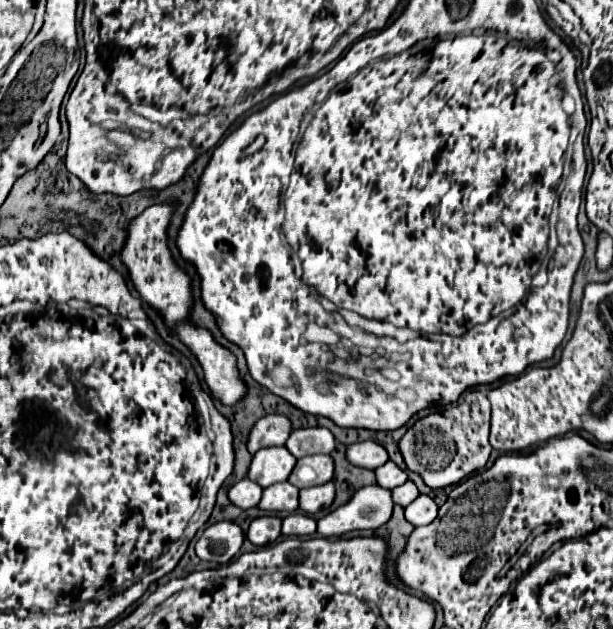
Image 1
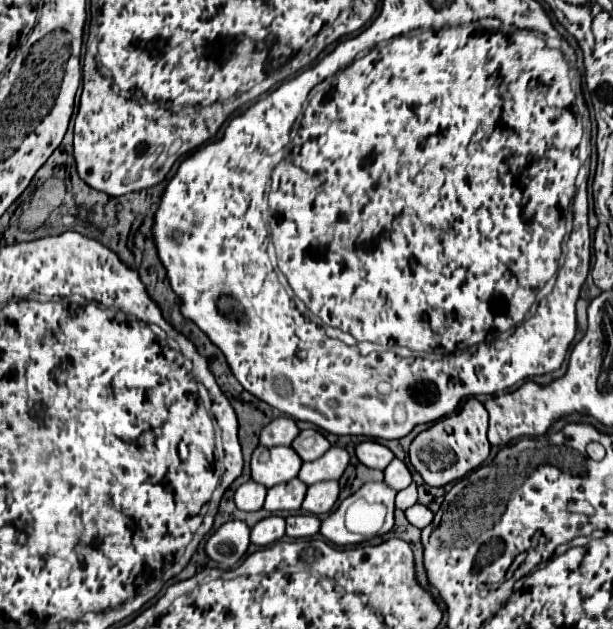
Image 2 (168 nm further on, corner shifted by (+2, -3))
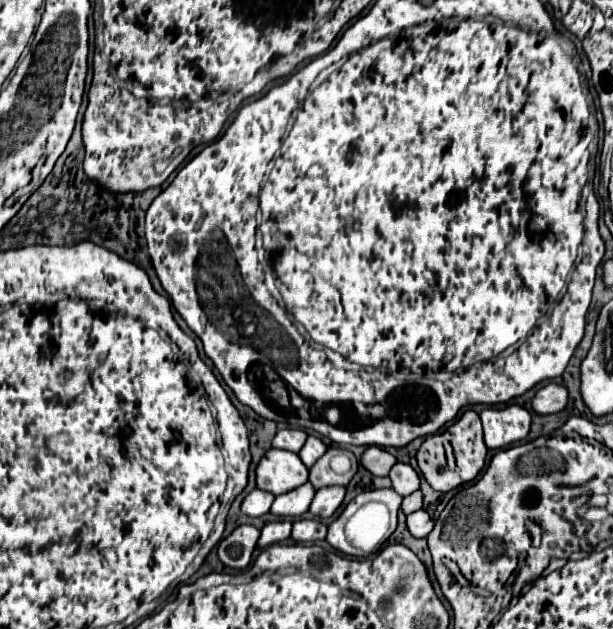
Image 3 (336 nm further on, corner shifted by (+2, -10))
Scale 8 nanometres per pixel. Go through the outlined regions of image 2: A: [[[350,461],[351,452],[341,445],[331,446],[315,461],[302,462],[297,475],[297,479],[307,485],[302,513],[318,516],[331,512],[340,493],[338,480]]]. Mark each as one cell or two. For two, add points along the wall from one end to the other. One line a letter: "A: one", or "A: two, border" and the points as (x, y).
A: two, border (337, 480), (322, 480), (307, 486)

